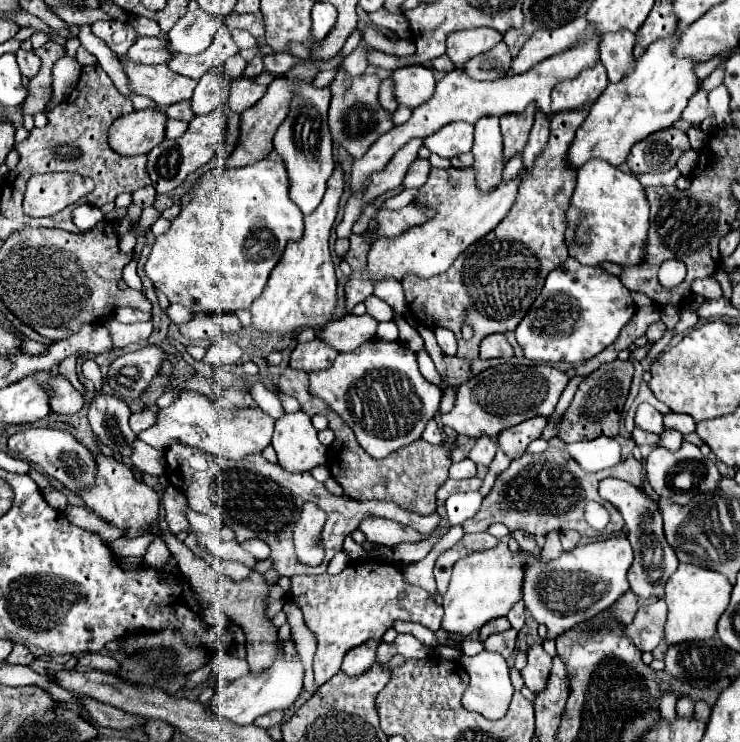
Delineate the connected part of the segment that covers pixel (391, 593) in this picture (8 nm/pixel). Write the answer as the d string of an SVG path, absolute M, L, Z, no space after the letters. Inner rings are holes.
M375 559L365 563L349 563L349 567L345 567L339 575L293 575L291 597L295 603L299 603L305 625L317 641L313 659L317 689L339 671L349 649L367 639L381 639L393 621L415 621L431 631L437 631L441 629L444 614L442 606L431 601L427 591L403 581L401 567L377 563ZM399 595L403 595L403 599Z

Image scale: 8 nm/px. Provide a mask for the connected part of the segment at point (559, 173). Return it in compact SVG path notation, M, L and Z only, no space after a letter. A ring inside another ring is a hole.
M567 111L551 117L551 133L547 147L535 157L533 167L523 169L519 175L517 199L505 219L469 249L441 275L417 281L417 277L407 277L403 281L403 291L407 307L417 325L423 327L445 327L455 333L457 357L477 359L479 343L487 335L513 331L521 317L529 311L529 305L537 299L543 289L545 277L567 261L567 249L563 241L565 231L565 211L569 207L575 189L575 169L567 167L567 149L575 137L577 127L585 121L585 111ZM469 309L469 323L473 325L473 339L461 339L461 321Z

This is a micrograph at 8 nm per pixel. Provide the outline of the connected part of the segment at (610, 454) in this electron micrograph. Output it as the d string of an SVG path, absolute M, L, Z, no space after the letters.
M597 437L593 441L579 441L565 447L565 451L579 461L579 465L589 471L601 471L613 467L621 461L621 447L611 437Z

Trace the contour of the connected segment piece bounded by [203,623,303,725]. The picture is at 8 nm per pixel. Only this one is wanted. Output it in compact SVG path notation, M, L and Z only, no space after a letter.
M287 623L279 629L279 656L276 657L275 663L259 673L247 673L245 677L229 683L229 685L218 685L214 689L214 695L211 701L205 705L213 715L217 715L223 721L231 721L237 725L251 725L259 715L271 713L275 709L289 709L299 693L303 691L303 665L299 659L285 659L284 641L291 635L290 627Z

